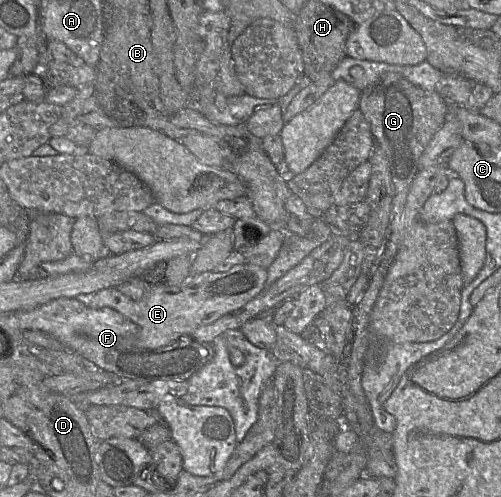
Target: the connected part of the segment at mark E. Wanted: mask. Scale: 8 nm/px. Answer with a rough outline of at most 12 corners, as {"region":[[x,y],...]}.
{"region":[[245,263],[178,286],[116,287],[83,301],[138,325],[134,345],[158,348],[238,311],[265,290]]}

